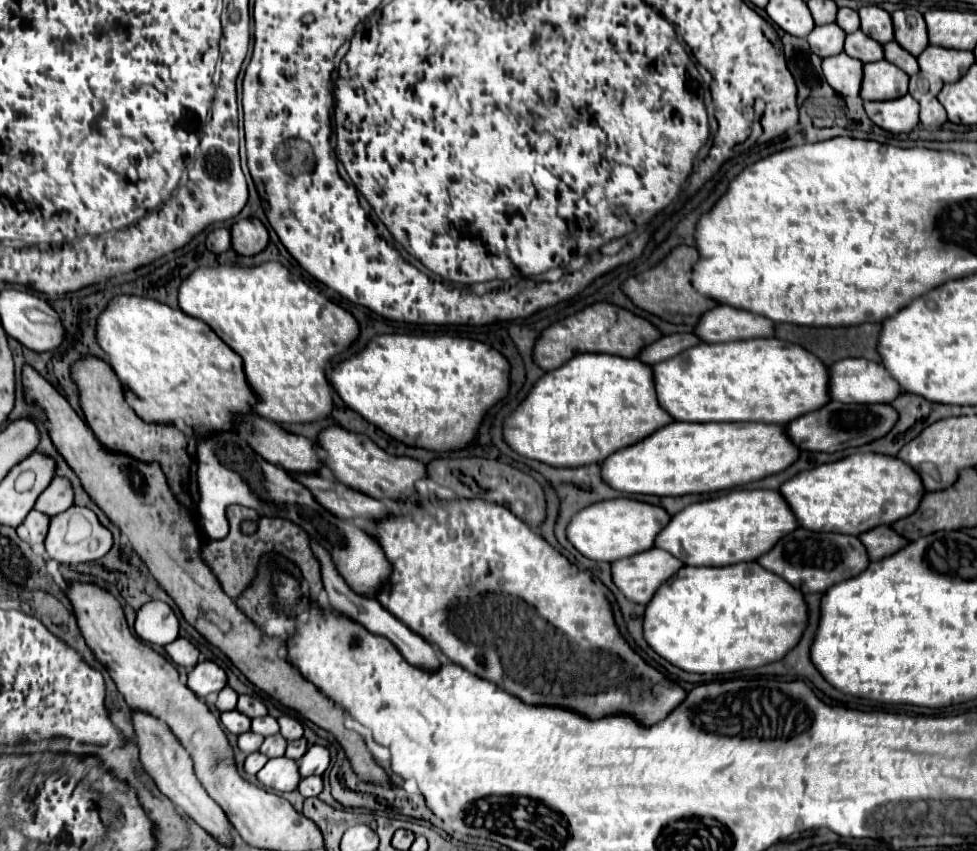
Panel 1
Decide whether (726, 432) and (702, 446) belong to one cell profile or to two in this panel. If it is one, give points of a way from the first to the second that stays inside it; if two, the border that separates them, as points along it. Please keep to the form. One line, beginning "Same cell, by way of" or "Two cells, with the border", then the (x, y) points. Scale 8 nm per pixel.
Same cell, by way of (715, 437)

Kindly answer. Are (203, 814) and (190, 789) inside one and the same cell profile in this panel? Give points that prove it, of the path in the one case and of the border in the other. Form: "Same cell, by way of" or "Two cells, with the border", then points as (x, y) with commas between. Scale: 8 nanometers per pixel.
Same cell, by way of (198, 802)

